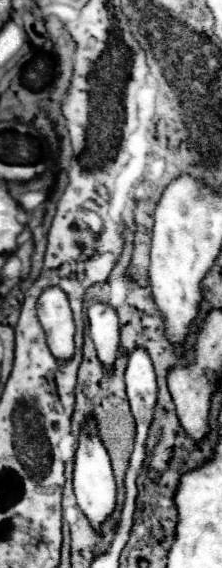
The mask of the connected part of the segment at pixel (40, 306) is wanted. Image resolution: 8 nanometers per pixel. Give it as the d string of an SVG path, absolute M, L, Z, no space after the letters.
M59 287L45 289L37 301L37 315L53 357L69 361L75 355L75 325L67 295Z

